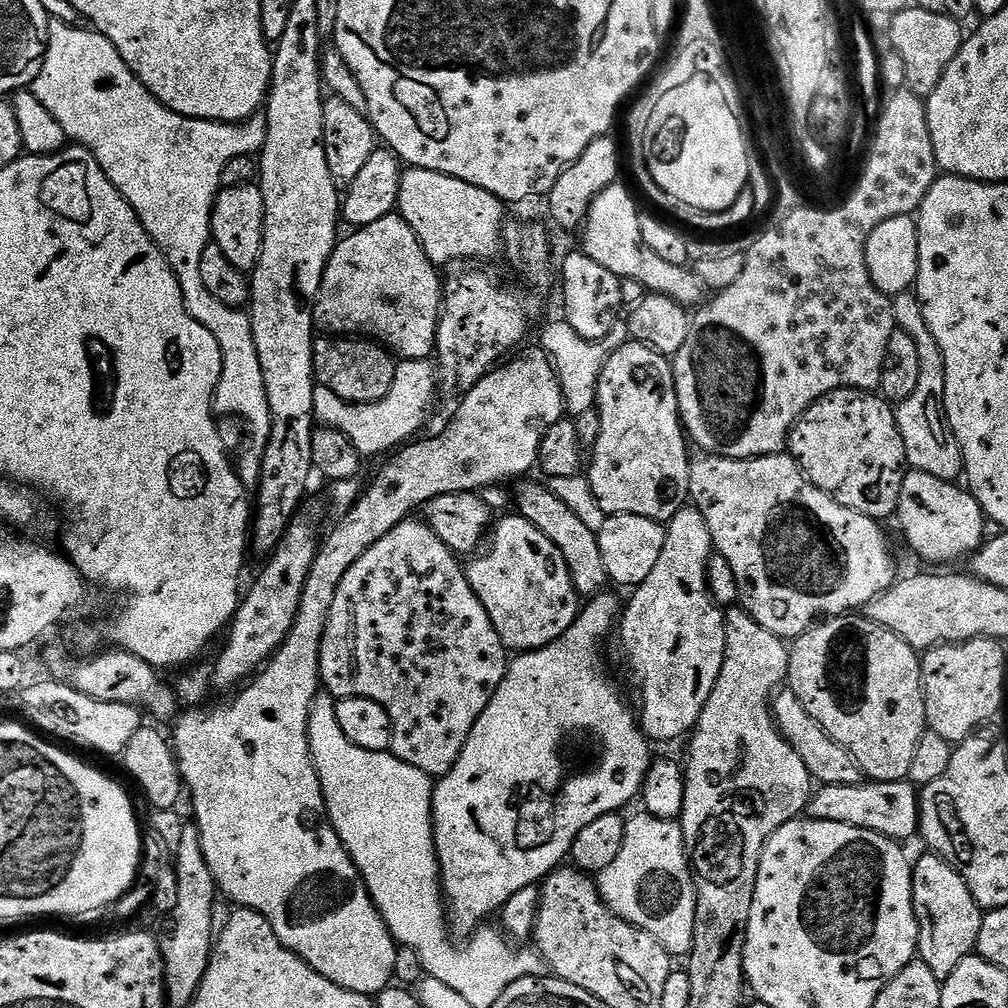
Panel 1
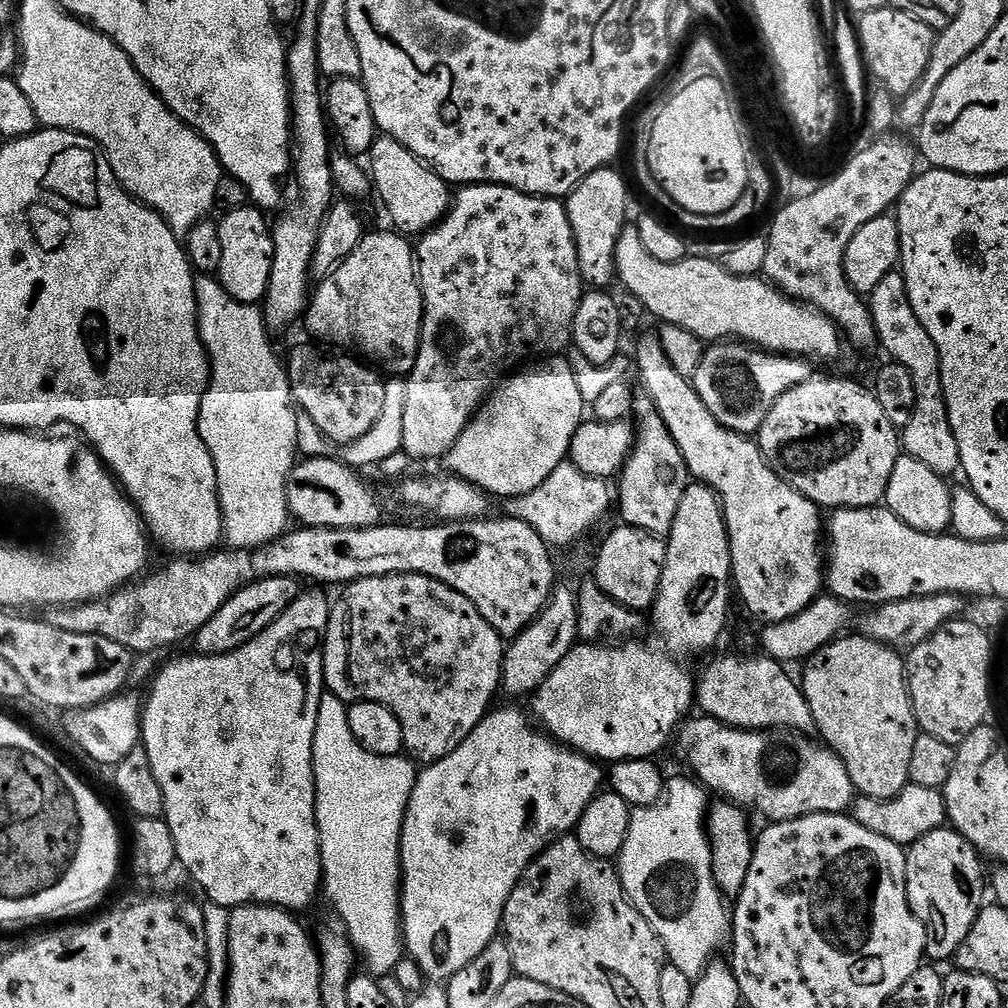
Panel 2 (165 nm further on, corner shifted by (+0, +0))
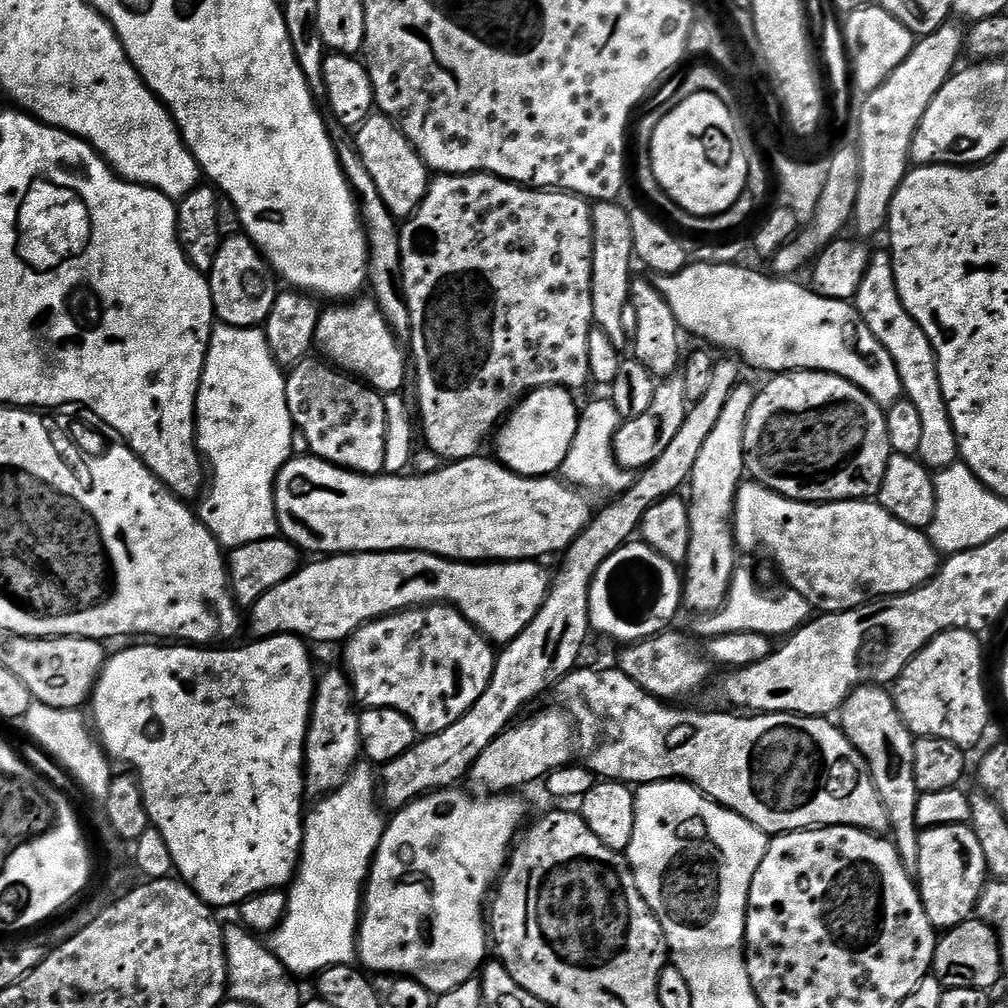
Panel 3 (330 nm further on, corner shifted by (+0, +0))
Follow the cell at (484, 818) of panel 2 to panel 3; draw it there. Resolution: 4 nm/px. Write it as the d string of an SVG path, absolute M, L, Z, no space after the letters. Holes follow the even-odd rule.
M437 788L427 796L412 800L393 815L396 816L393 820L387 821L364 884L356 938L359 963L369 973L410 974L411 979L419 980L433 994L462 986L485 963L484 955L490 952L486 901L510 859L510 849L524 820L524 804L518 795L488 794L480 798L484 800L471 800L461 788Z

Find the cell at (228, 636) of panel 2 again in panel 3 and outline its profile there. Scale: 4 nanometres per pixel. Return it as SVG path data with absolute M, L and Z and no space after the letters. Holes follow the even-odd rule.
M346 552L317 560L320 560L317 564L305 563L286 582L266 590L266 594L256 599L246 616L246 628L253 632L253 637L291 634L313 645L339 645L372 620L430 604L447 604L464 615L489 642L503 646L518 638L518 634L522 634L522 630L526 630L530 622L534 621L548 598L550 587L550 574L548 578L543 563L535 560L465 562L447 560L444 556L435 556L429 552Z

